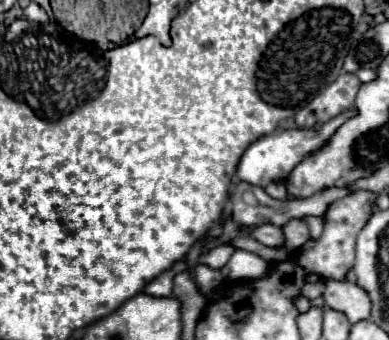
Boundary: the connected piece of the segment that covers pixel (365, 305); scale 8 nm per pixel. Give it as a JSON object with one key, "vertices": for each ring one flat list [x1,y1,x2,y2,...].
{"vertices":[[326,280,326,290,322,296,328,308,346,314,346,318,352,324,370,318,370,312,372,312,370,298,358,284,352,284,348,280,342,280,342,282]]}

